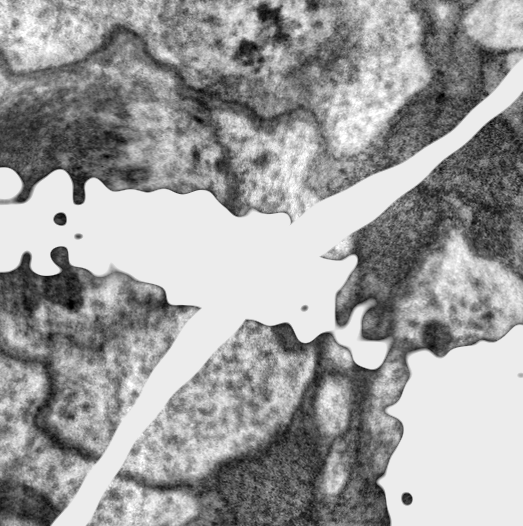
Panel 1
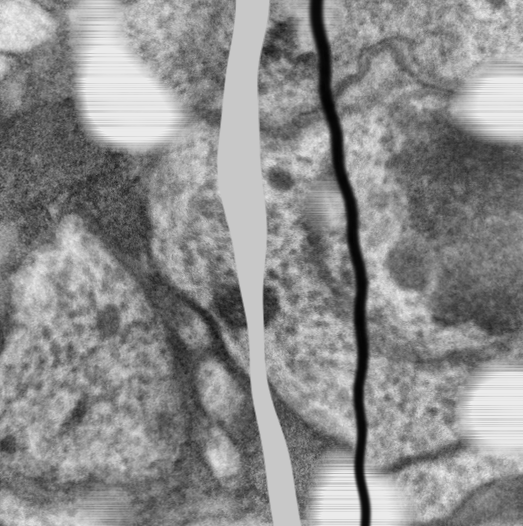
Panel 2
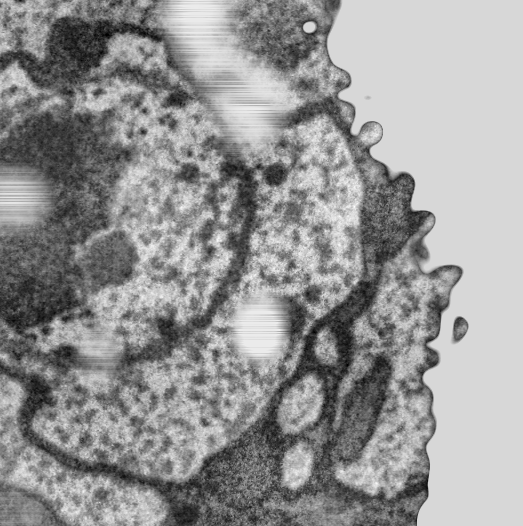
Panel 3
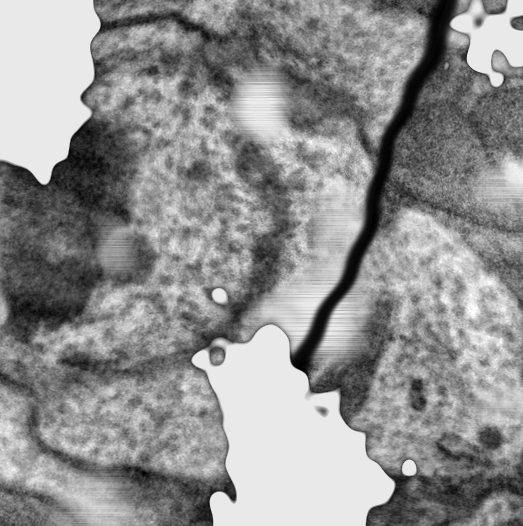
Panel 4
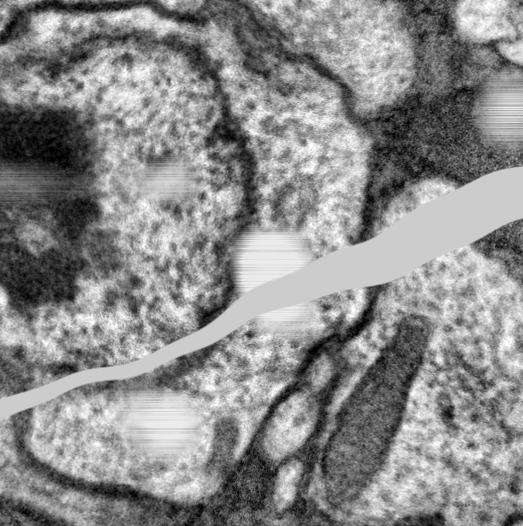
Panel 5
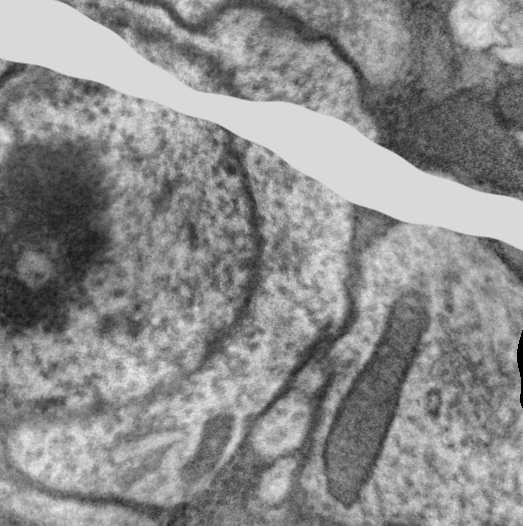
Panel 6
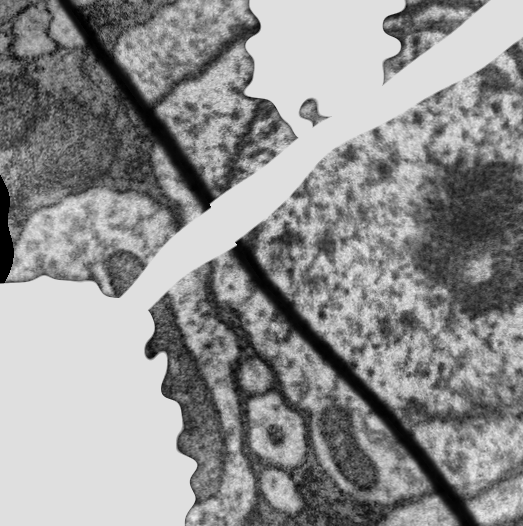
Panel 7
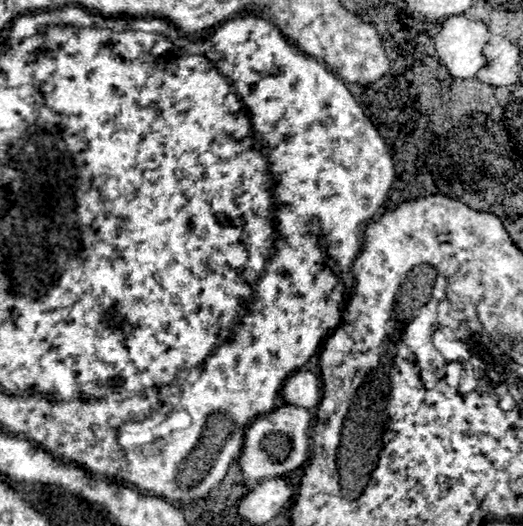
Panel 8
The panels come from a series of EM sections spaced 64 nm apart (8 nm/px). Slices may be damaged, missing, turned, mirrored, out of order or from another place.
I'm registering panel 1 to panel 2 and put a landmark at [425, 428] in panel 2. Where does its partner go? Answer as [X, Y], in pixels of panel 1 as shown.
[94, 425]

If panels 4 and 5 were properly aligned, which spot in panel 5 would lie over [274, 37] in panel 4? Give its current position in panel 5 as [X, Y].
[258, 17]

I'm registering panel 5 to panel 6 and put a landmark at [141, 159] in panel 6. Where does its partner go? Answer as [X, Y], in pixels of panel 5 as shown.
[126, 134]

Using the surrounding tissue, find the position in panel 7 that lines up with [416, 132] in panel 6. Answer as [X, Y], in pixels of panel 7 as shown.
[114, 149]

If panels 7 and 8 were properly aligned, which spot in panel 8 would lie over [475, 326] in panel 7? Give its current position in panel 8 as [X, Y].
[34, 318]

